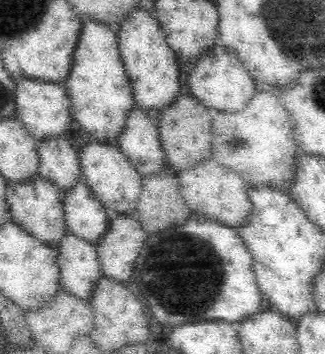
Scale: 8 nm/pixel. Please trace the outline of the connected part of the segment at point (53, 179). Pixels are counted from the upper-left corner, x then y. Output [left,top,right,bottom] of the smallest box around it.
[36,135,81,190]

